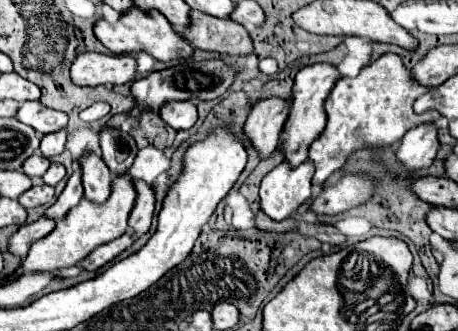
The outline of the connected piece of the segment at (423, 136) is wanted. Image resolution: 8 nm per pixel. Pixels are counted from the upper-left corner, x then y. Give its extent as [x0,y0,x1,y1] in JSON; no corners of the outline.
[393,125,437,173]

